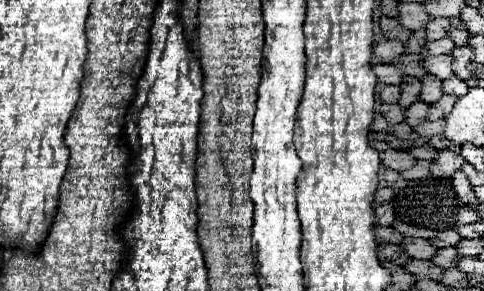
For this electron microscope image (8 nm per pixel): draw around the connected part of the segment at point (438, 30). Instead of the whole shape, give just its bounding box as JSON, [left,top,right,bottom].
[426,18,452,40]

